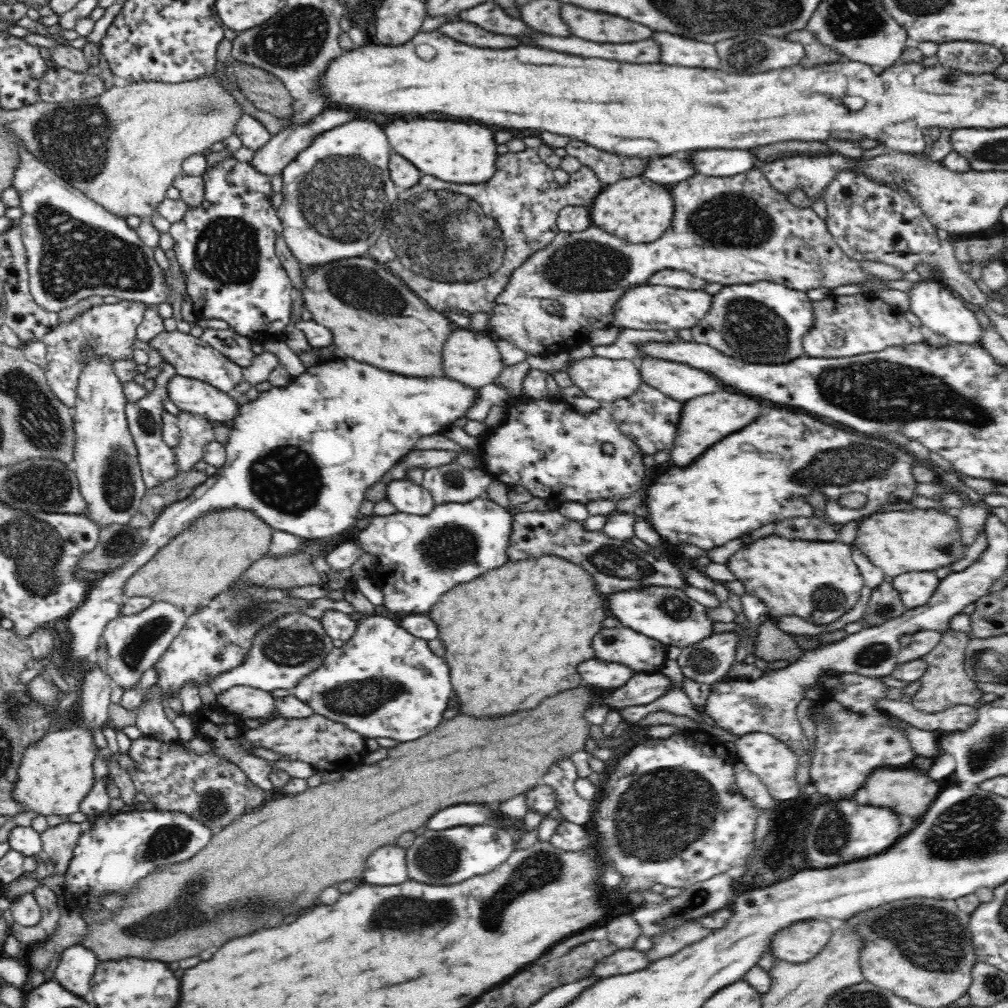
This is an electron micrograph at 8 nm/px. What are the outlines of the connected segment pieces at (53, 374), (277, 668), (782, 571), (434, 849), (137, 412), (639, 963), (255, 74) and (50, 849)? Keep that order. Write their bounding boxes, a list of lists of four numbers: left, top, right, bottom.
[[42,299,149,410],[209,614,333,694],[727,536,865,626],[408,826,515,884],[125,361,178,488],[596,950,650,976],[236,64,294,121],[41,820,90,874]]

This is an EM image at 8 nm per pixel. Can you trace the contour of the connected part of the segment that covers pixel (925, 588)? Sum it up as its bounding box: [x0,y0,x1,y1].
[892,569,941,607]

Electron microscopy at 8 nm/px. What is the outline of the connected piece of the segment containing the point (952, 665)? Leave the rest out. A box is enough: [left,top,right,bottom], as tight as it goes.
[911,630,988,712]

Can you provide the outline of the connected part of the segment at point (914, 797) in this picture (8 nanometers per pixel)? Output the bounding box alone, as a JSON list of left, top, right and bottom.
[863,766,940,816]

